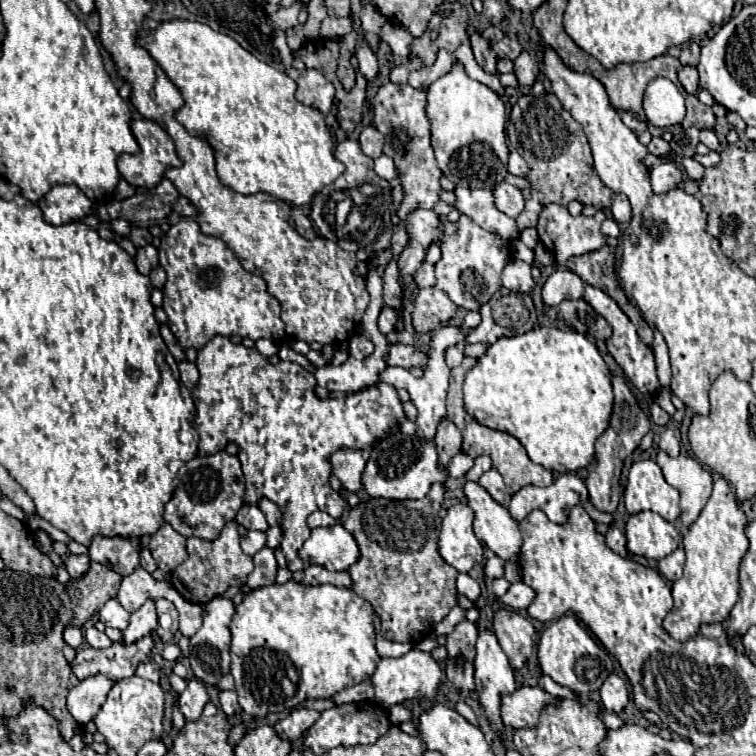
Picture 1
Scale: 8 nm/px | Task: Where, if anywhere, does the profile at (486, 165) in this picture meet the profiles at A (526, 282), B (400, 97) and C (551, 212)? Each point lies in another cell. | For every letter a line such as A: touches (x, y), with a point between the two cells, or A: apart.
A: apart
B: touches (430, 135)
C: apart

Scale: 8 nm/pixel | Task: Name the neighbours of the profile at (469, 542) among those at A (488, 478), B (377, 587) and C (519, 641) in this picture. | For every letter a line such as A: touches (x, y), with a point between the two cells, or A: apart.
A: apart
B: touches (439, 550)
C: apart

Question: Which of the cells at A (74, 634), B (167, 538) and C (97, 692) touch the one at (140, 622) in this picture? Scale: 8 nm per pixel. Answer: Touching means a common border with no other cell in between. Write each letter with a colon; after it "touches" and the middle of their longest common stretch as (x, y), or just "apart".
A: apart
B: apart
C: apart

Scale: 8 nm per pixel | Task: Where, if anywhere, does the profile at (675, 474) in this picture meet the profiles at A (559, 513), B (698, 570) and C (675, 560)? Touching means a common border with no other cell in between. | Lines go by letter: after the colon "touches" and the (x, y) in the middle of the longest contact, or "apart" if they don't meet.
A: apart
B: touches (703, 506)
C: apart

